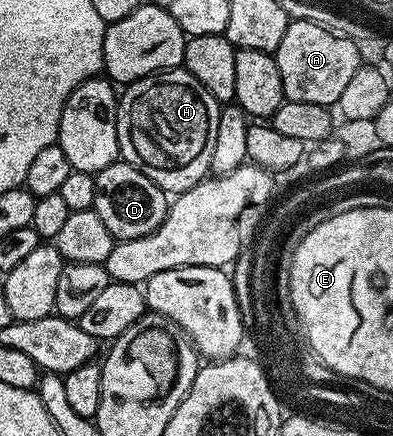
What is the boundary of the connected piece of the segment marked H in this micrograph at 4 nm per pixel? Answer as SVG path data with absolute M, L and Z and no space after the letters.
M184 69L158 71L156 75L148 75L142 79L137 79L135 82L128 84L120 92L117 101L117 136L119 137L120 158L135 169L139 169L139 173L146 175L152 183L159 185L162 191L168 193L170 196L176 197L182 195L187 189L199 185L210 174L211 153L215 149L215 133L219 129L219 113L221 109L222 104L218 103L215 97L211 97L211 93L207 93L207 89L203 89L203 85L199 85L199 81L195 81L195 77L190 71Z

